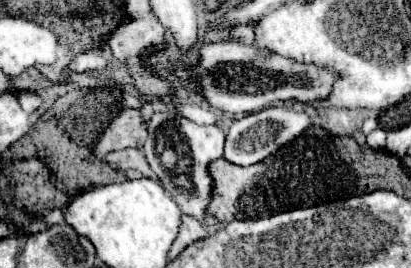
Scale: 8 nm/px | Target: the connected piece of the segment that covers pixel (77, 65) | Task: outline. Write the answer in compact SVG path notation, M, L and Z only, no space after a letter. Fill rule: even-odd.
M89 51L89 53L77 55L69 67L73 71L77 71L77 73L83 73L83 71L103 71L107 67L107 61L101 57L99 51Z

